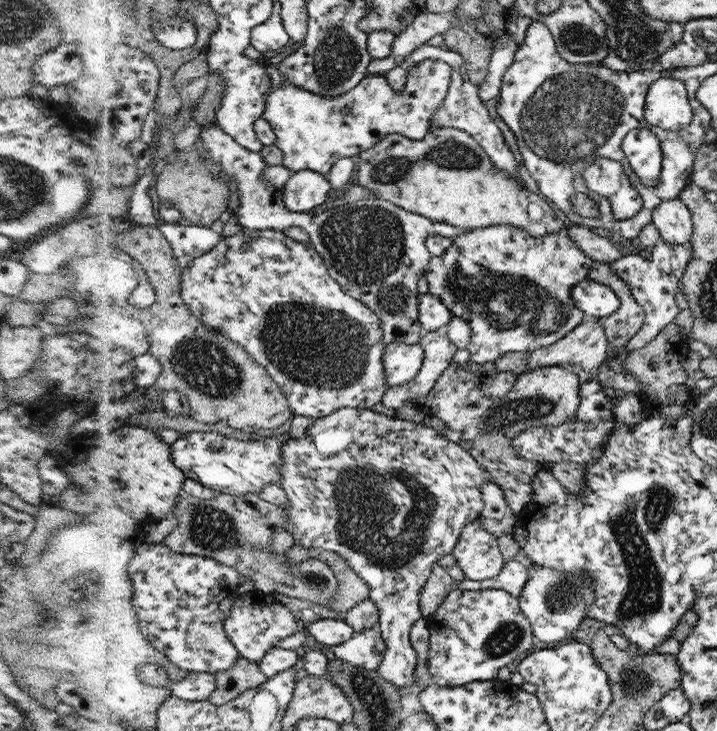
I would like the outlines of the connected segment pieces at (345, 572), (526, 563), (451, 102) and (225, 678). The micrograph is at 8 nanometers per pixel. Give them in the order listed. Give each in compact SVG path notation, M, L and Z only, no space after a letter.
M315 549L311 550L311 555L330 564L341 582L338 593L334 594L332 603L328 605L331 610L344 614L356 604L369 599L371 590L366 581L350 567L348 561L341 554L324 549Z
M521 550L512 560L508 560L498 576L482 581L468 580L454 581L452 590L504 590L514 597L520 597L525 582L527 581L528 569L534 562Z
M439 41L433 42L430 45L422 45L416 47L396 68L388 71L384 76L390 82L392 88L399 94L403 93L405 86L405 76L414 67L415 64L422 62L422 60L442 60L451 66L451 82L443 103L438 108L438 112L432 116L431 127L439 128L456 128L464 132L468 132L470 136L474 137L479 142L480 147L488 154L492 162L495 163L496 168L500 168L501 172L508 174L508 177L512 177L514 181L522 182L520 174L518 174L518 166L516 166L516 160L512 156L512 152L508 150L506 142L504 142L504 136L502 132L498 130L498 126L494 124L494 120L490 118L490 112L486 110L482 97L479 95L479 87L472 84L467 75L467 68L465 66L465 60L463 56L458 52L454 52L448 48L445 48Z
M248 658L238 660L236 668L218 672L218 688L212 695L211 701L217 705L224 705L236 700L246 691L258 688L269 681L269 677L262 671L260 664Z

